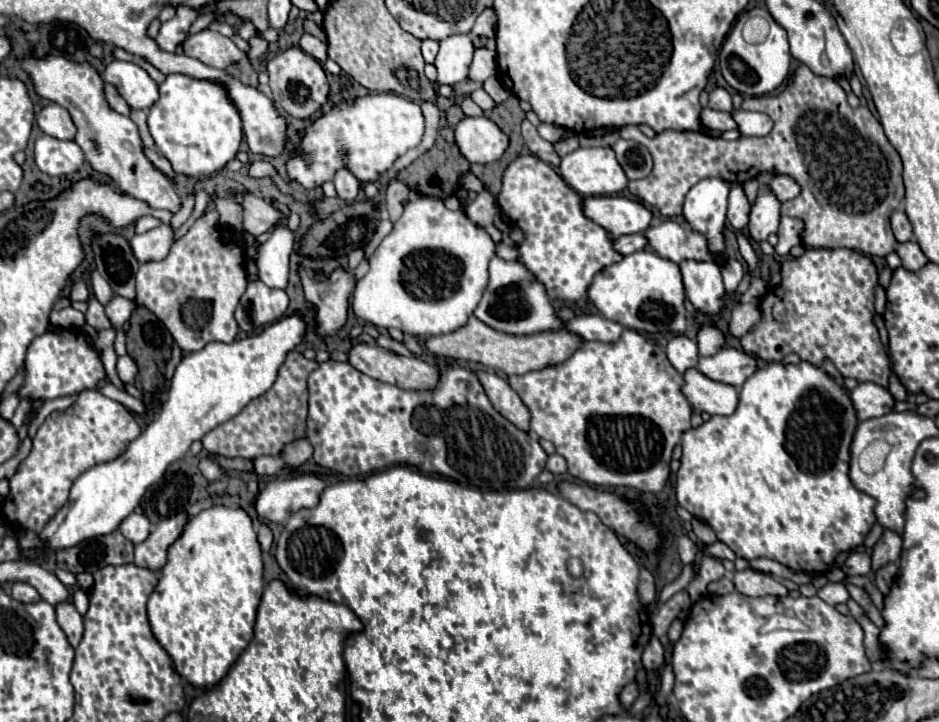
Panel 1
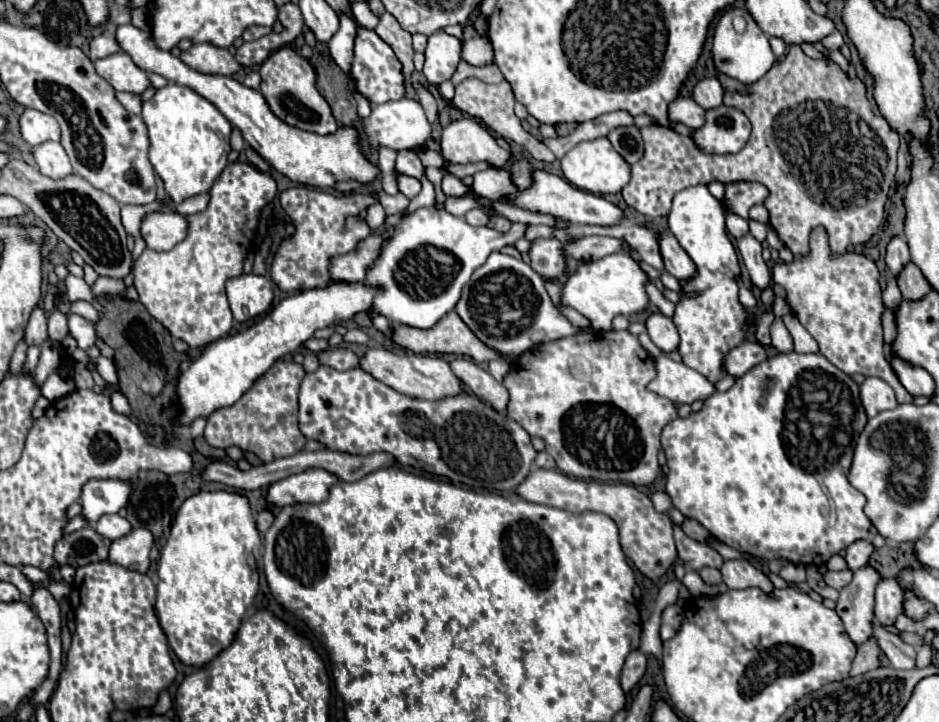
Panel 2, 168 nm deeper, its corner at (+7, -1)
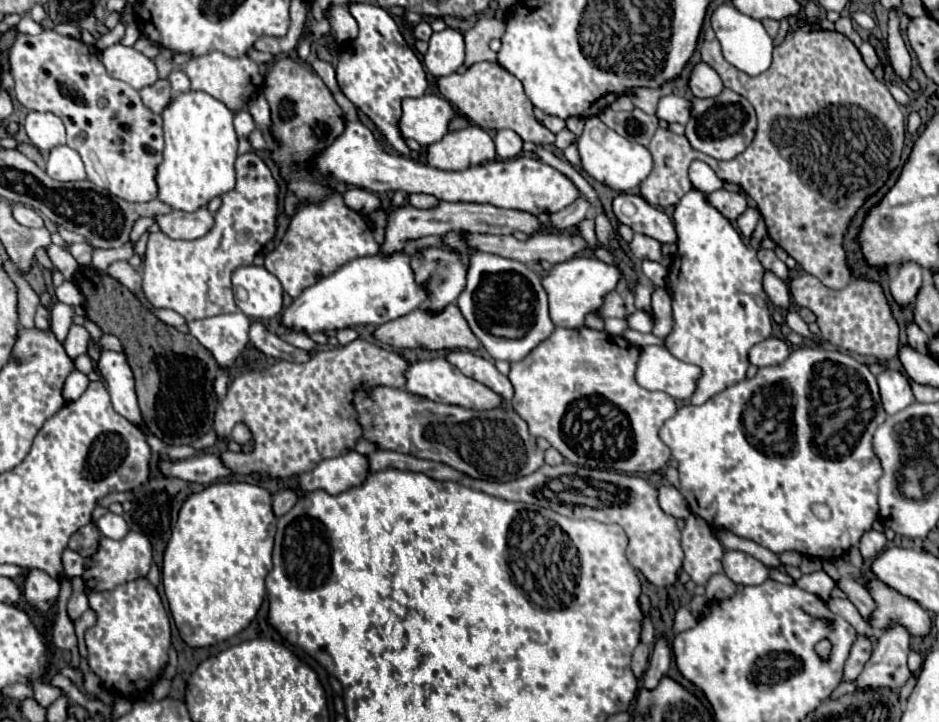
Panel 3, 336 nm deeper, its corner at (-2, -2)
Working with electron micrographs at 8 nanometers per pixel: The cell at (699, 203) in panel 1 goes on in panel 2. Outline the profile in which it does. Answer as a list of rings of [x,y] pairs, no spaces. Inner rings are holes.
[[[704,184],[690,186],[674,196],[672,210],[668,214],[668,226],[670,232],[682,244],[682,248],[686,248],[686,252],[698,266],[698,278],[694,278],[694,282],[682,282],[684,290],[694,290],[698,292],[698,296],[696,298],[682,296],[672,316],[680,334],[678,352],[686,366],[698,370],[708,380],[718,382],[724,376],[722,358],[726,356],[728,350],[744,342],[744,326],[748,318],[746,310],[738,302],[738,284],[734,282],[734,276],[740,274],[740,266],[736,250],[726,234],[724,208],[708,192],[708,186]]]

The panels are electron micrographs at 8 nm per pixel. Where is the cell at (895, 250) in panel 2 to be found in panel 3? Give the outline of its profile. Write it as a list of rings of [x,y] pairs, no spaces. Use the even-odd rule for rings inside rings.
[[[917,263],[901,265],[889,283],[889,291],[895,303],[903,309],[915,301],[919,287],[921,287],[921,267]]]

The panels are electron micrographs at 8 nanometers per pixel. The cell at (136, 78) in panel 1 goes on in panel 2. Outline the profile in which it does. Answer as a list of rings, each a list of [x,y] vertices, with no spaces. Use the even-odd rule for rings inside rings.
[[[116,52],[94,62],[96,72],[118,92],[142,94],[150,82],[142,68],[138,68],[126,52]]]

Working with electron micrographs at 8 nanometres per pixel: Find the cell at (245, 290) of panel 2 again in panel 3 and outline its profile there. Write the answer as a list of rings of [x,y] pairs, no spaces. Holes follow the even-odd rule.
[[[237,267],[231,277],[237,307],[253,319],[275,317],[283,307],[283,289],[265,267]]]

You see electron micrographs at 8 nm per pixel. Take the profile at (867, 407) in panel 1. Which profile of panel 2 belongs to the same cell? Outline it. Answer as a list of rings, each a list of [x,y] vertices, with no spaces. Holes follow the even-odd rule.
[[[866,378],[860,386],[860,402],[868,414],[868,418],[876,416],[882,410],[892,410],[898,406],[894,398],[894,390],[882,382],[880,378]]]

